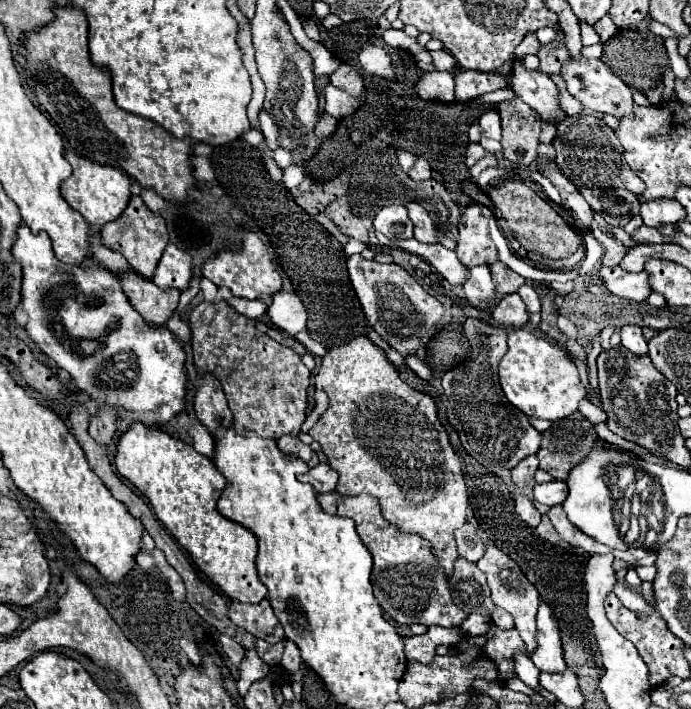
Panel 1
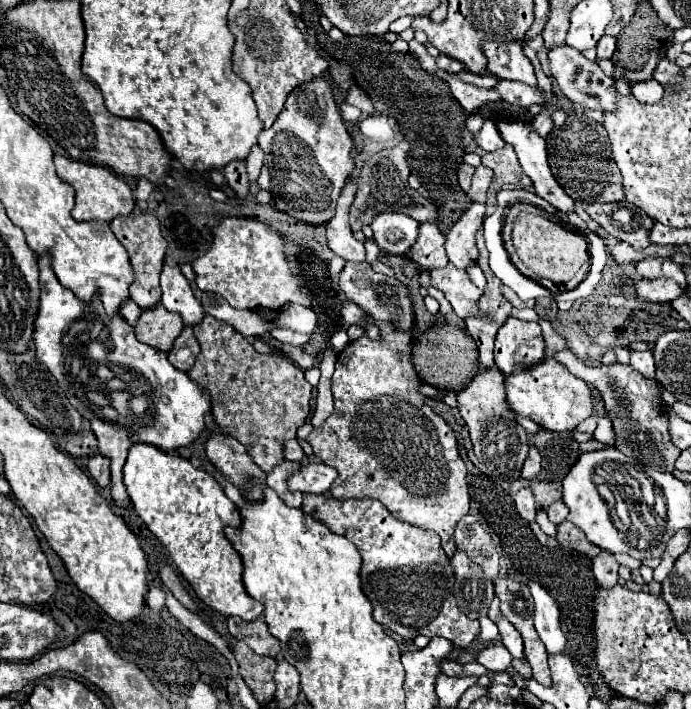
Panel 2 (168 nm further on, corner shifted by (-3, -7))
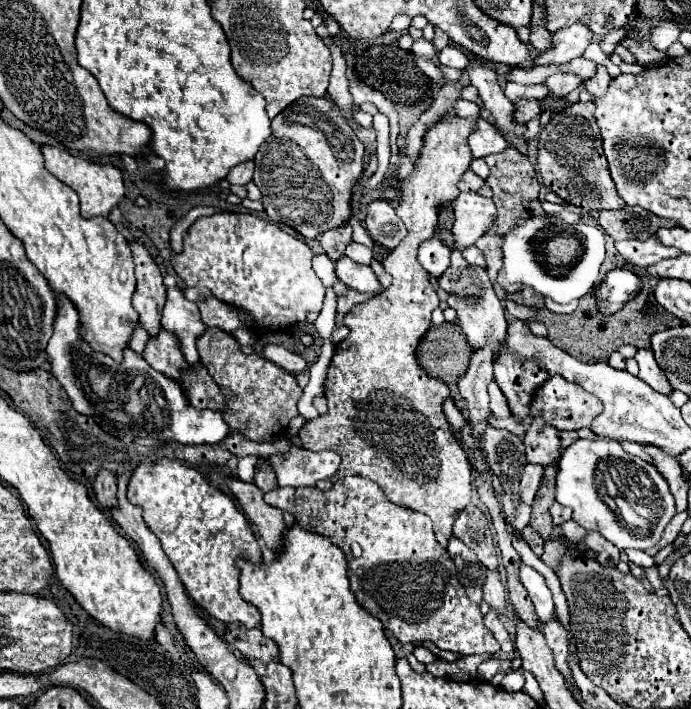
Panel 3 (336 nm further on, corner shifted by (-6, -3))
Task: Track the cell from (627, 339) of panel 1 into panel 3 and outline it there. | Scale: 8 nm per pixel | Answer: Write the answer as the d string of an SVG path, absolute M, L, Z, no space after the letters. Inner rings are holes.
M638 349L638 353L636 353L634 359L636 359L638 365L640 365L638 377L640 377L642 381L646 381L654 391L658 391L658 393L662 393L662 395L668 395L668 393L672 391L666 375L662 373L662 369L658 367L658 363L656 363L656 359L654 359L654 351L652 351L652 349Z

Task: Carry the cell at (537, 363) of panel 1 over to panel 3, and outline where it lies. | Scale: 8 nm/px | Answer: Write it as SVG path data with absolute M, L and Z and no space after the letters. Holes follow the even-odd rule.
M562 375L548 377L546 383L542 383L536 389L536 399L532 399L532 417L542 417L546 423L554 425L558 431L578 431L582 427L590 427L594 417L598 417L602 411L600 399L596 399L592 393L584 391L578 383L568 383Z

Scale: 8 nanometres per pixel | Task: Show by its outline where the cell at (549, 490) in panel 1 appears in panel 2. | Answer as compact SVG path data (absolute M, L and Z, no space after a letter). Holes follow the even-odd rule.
M555 501L555 503L551 503L551 505L549 505L549 509L547 509L549 521L551 521L551 523L555 523L555 525L563 523L563 521L567 519L567 513L569 513L569 509L567 509L567 507L565 507L561 501Z

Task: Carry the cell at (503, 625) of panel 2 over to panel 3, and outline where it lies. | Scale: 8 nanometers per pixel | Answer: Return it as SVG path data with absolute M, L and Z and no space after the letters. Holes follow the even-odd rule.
M488 571L486 583L484 583L484 601L490 605L490 609L494 609L498 615L504 615L508 611L508 603L506 603L506 589L500 583L498 573Z

